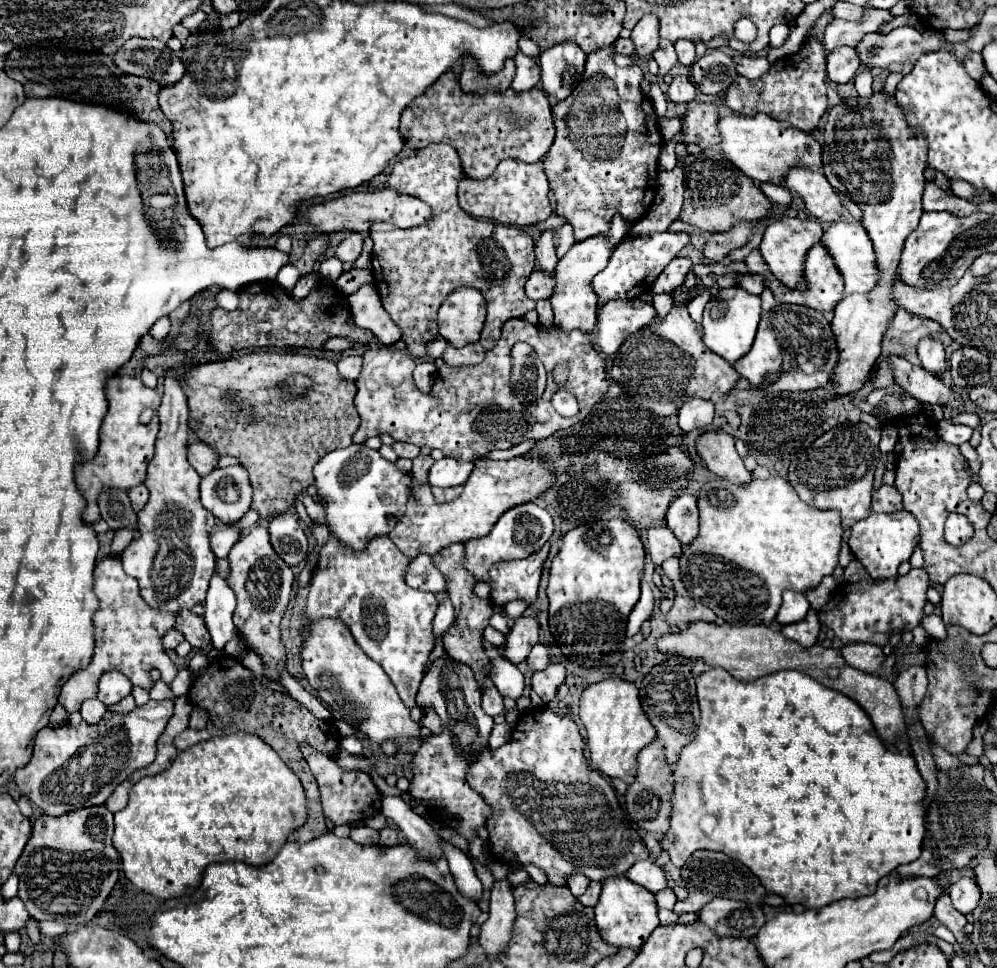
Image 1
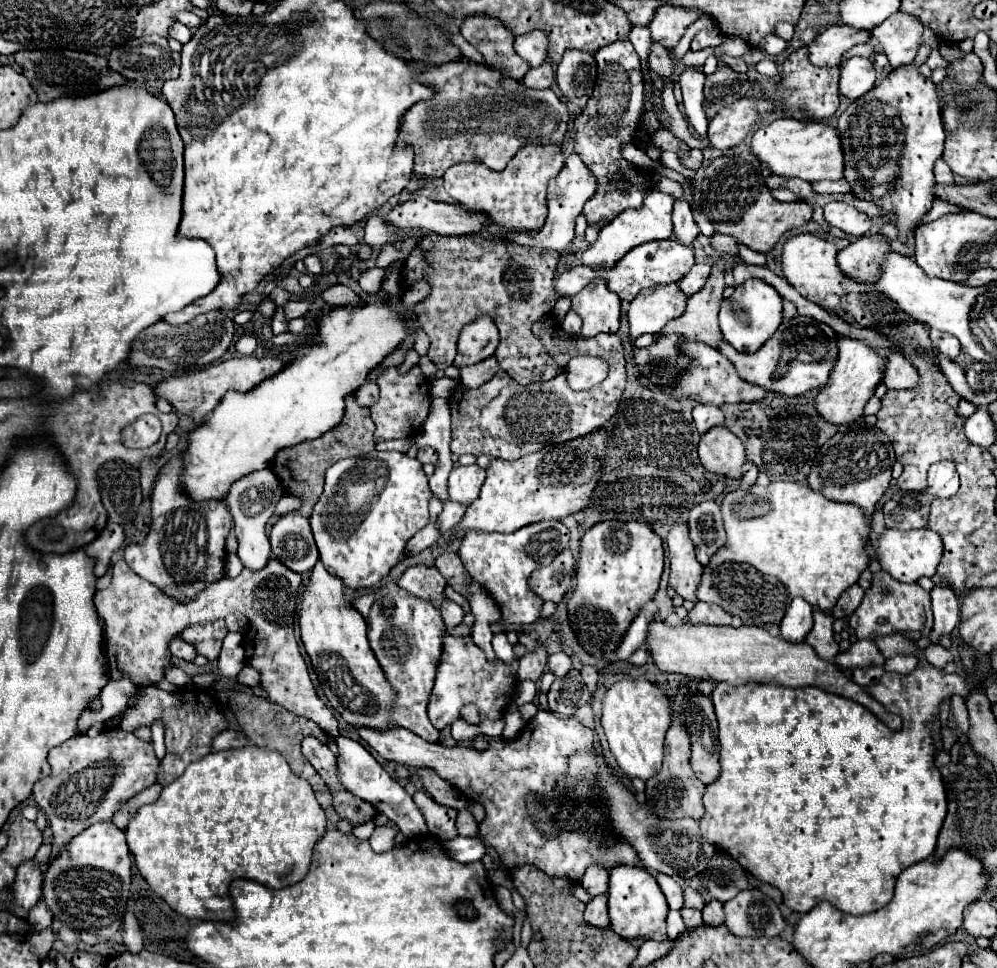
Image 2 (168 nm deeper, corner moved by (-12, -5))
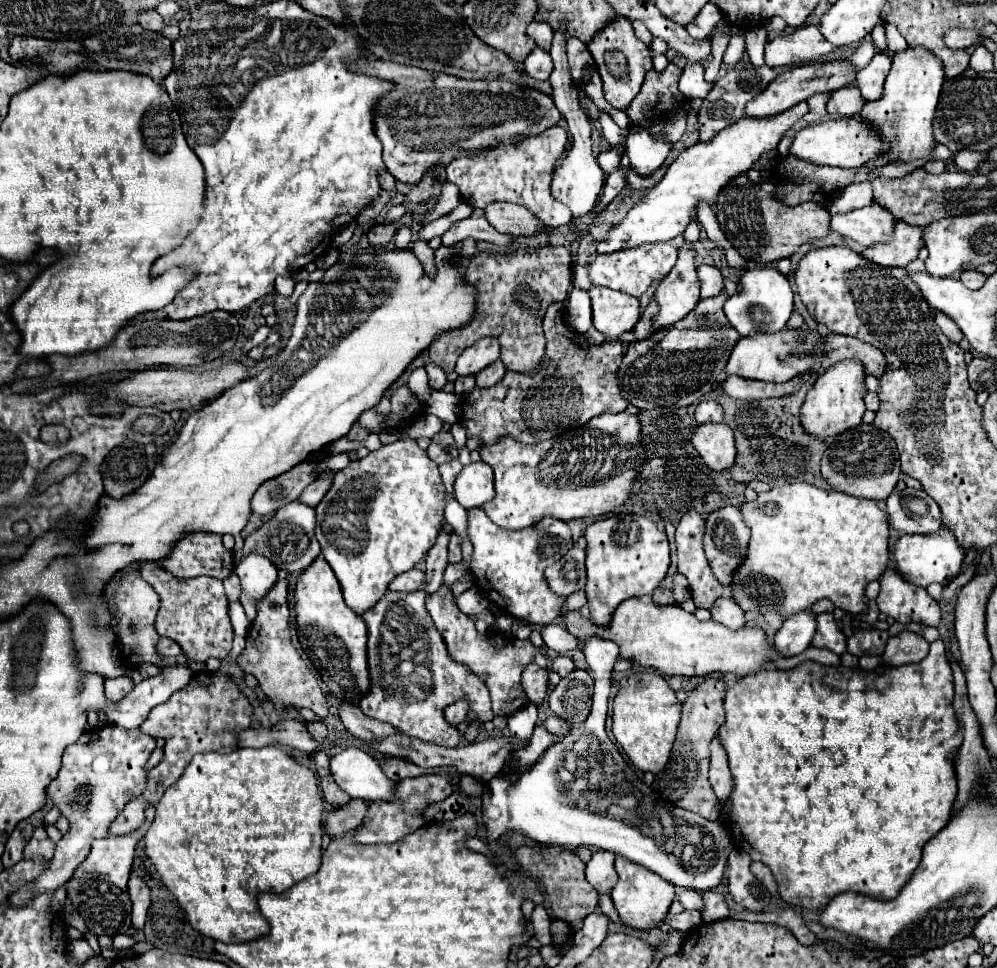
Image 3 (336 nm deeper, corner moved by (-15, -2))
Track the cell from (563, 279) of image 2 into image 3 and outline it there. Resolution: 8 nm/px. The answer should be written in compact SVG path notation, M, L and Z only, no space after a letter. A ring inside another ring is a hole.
M658 242L658 244L644 244L638 248L626 248L612 254L598 254L594 262L588 266L590 280L594 286L606 286L630 296L640 298L652 282L664 278L672 266L676 264L676 248L670 242Z

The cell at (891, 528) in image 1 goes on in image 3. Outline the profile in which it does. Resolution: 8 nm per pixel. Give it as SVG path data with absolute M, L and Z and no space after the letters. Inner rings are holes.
M940 528L938 532L932 534L912 534L912 536L902 536L896 544L894 550L894 560L898 564L898 570L902 576L908 578L908 582L926 588L928 584L942 584L948 586L954 578L958 578L962 562L964 562L966 552L960 550L960 544L956 542L956 536L948 528Z

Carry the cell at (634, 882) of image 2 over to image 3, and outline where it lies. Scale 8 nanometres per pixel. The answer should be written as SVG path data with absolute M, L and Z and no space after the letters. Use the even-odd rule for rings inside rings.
M616 856L616 872L618 872L620 880L616 882L610 896L614 900L614 906L616 906L622 922L626 926L632 926L632 928L644 930L644 932L658 926L668 914L668 908L674 900L674 888L676 886L672 886L670 882L660 878L656 872L650 872L648 868L636 864L636 862L630 862L624 856Z

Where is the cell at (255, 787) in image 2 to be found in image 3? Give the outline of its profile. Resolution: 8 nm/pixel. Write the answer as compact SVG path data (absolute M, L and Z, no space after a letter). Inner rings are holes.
M266 746L266 748L238 748L232 754L196 754L192 758L192 762L188 764L188 768L184 770L184 774L178 778L176 784L172 784L162 800L156 806L156 820L152 822L150 830L144 836L146 842L146 854L152 860L152 864L156 866L162 882L166 884L166 888L176 896L178 904L186 910L188 920L192 924L194 930L202 932L204 936L212 938L212 940L220 940L220 942L248 942L248 940L256 940L262 938L264 934L268 934L268 922L266 918L260 914L258 906L256 906L256 896L260 892L284 892L290 886L294 886L296 882L312 876L318 872L320 868L320 856L322 856L322 798L318 792L318 780L312 774L310 768L298 764L284 748L280 746Z

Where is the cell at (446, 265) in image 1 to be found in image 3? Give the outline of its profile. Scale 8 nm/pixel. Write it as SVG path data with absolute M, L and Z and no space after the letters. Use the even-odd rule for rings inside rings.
M566 248L566 264L554 252L540 256L536 252L530 254L510 254L510 256L494 256L476 254L472 262L464 270L466 280L478 290L476 316L474 320L460 328L442 334L428 350L430 360L440 366L446 374L454 372L454 364L458 354L478 342L480 338L492 336L502 346L502 362L506 370L514 372L530 372L534 370L544 356L544 332L542 320L546 308L552 302L562 302L568 296L572 286L572 256Z

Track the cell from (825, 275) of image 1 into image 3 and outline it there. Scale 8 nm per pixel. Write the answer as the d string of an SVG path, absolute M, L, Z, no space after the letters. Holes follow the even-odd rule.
M896 222L892 240L866 248L862 256L880 266L908 266L912 260L918 258L922 246L924 246L922 228L910 226L906 222Z

